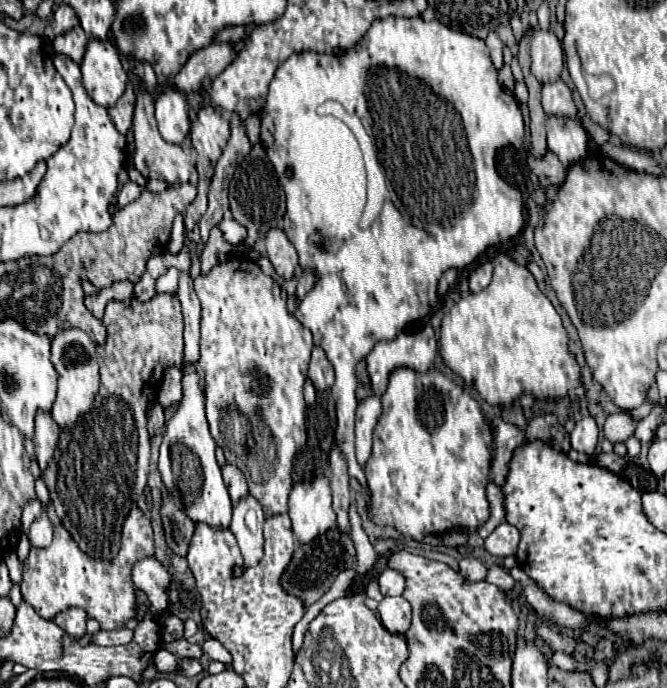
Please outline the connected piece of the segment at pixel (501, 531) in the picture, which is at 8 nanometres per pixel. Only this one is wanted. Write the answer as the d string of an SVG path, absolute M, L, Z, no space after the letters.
M502 522L484 542L484 548L494 554L494 556L500 556L500 558L506 558L506 556L514 556L516 550L518 550L518 542L520 542L520 532L516 526L508 524L508 522Z

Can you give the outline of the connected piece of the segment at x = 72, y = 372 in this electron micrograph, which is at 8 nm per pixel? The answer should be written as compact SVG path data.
M68 328L66 332L60 332L52 340L50 360L58 372L58 394L56 394L56 402L50 414L60 428L72 428L78 422L78 418L90 410L94 396L100 388L100 374L98 374L98 364L96 364L96 344L80 328Z

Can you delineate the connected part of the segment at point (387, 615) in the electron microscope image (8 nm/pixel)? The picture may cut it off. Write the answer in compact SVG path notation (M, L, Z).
M388 596L378 606L380 620L392 634L404 634L410 628L410 612L410 604L402 596Z

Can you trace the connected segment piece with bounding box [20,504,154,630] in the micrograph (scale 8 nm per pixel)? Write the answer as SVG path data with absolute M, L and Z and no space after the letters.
M136 504L124 520L120 550L110 562L86 556L70 532L60 524L54 528L52 544L48 548L30 548L28 558L22 562L22 600L28 602L44 620L54 620L58 612L76 606L86 610L88 618L94 618L100 624L100 630L122 630L126 628L126 622L136 616L132 566L150 556L154 556L152 526Z

